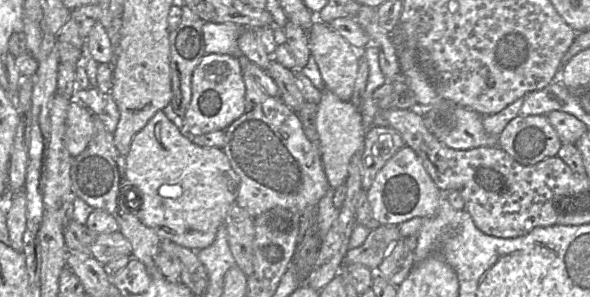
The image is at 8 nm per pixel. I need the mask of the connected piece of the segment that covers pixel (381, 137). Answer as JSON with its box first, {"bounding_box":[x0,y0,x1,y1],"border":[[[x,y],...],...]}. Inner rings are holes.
{"bounding_box":[362,126,405,191],"border":[[[371,126],[365,134],[362,152],[362,190],[368,191],[385,163],[405,144],[402,136],[389,126]]]}

